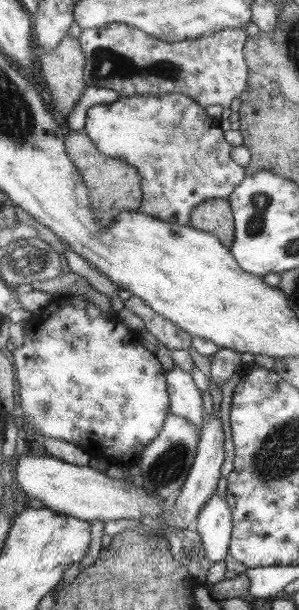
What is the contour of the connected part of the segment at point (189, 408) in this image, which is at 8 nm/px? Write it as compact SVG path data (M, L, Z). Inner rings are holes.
M173 365L167 372L166 381L170 400L169 413L182 416L200 432L204 416L202 395L195 387L191 373Z

